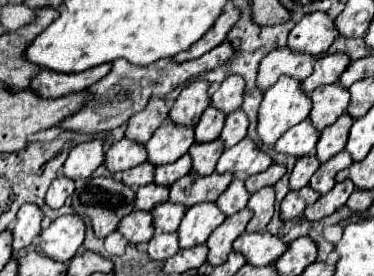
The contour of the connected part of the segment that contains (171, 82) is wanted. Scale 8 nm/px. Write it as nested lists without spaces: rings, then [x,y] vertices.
[[[224,41],[222,45],[204,53],[202,57],[182,61],[182,63],[174,63],[172,57],[156,61],[154,65],[130,65],[128,61],[118,59],[118,61],[112,63],[114,65],[112,71],[102,81],[94,83],[88,89],[88,91],[94,93],[94,101],[84,105],[76,115],[64,119],[60,125],[66,127],[66,129],[72,129],[72,131],[80,131],[80,133],[100,133],[100,131],[116,129],[118,125],[126,123],[132,115],[142,111],[148,105],[150,97],[166,97],[178,85],[196,79],[200,73],[230,63],[234,59],[234,55],[236,55],[236,45],[230,43],[230,41]]]

